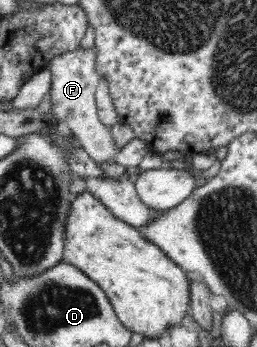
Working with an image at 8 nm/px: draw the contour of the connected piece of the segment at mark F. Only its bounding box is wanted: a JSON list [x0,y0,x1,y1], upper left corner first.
[46,45,151,169]

